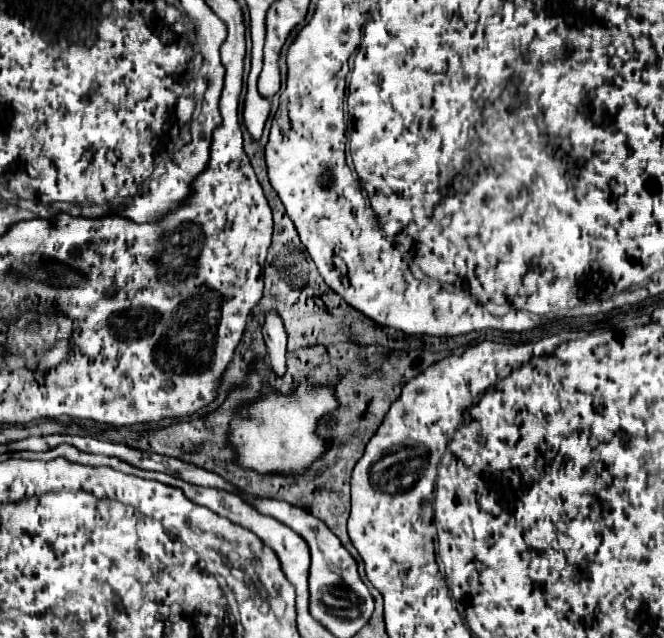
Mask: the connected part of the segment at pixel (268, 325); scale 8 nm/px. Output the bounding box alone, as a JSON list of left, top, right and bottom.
[262,312,286,376]

